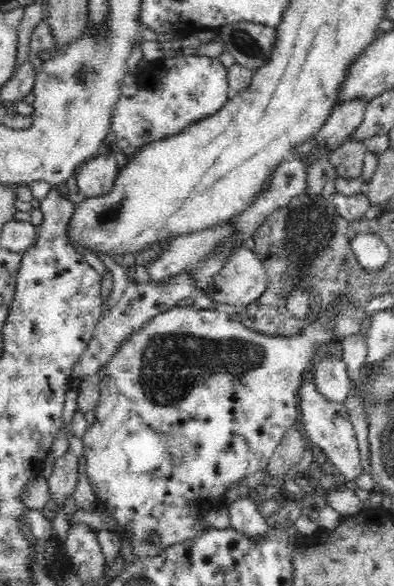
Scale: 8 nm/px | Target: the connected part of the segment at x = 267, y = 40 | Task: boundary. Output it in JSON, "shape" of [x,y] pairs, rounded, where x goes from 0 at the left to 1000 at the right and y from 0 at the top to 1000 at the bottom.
{"shape":[[[647,38],[579,39],[556,60],[599,108],[637,121],[673,111],[703,67],[701,48]]]}

